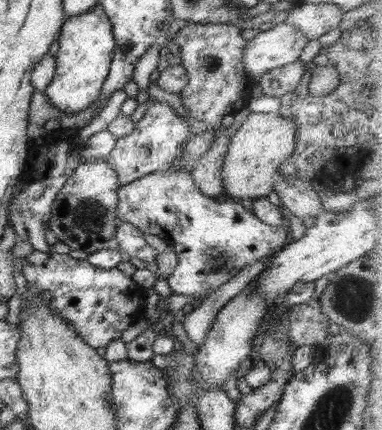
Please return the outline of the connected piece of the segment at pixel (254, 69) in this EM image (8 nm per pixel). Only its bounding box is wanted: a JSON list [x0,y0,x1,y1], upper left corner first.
[243,21,309,86]

